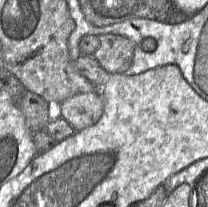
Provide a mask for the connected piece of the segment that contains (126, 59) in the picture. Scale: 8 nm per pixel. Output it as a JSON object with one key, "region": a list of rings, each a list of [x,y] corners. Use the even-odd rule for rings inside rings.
{"region":[[[117,34],[99,36],[100,45],[93,57],[110,74],[124,74],[132,64],[134,43],[127,37]]]}

